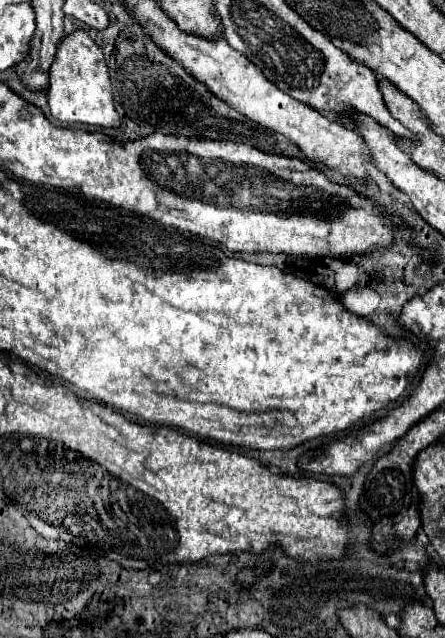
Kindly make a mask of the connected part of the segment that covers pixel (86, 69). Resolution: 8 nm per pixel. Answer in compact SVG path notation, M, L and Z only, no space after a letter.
M75 29L57 45L57 55L49 71L47 99L51 115L63 123L87 123L97 127L119 127L121 119L113 105L111 81L103 59L103 49L89 37L85 29Z

